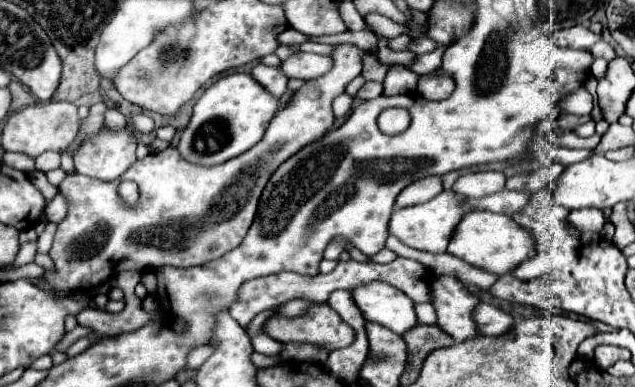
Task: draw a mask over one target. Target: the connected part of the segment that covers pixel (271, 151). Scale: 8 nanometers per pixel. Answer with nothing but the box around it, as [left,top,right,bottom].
[42,43,364,293]

